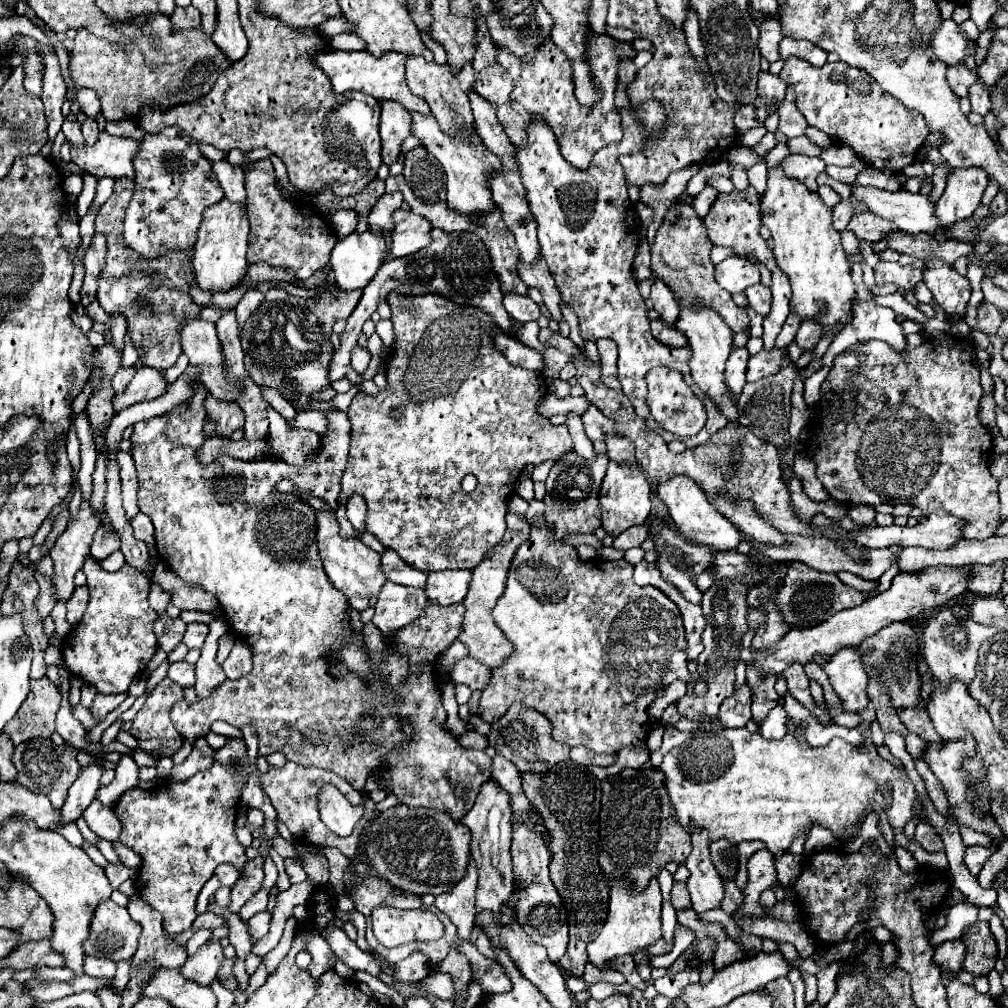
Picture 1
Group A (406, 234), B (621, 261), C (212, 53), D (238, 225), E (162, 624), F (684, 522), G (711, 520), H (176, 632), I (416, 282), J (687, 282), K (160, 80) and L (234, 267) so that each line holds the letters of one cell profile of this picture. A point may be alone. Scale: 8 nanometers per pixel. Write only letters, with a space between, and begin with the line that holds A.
A
B
C K
D L
E H
F G
I
J

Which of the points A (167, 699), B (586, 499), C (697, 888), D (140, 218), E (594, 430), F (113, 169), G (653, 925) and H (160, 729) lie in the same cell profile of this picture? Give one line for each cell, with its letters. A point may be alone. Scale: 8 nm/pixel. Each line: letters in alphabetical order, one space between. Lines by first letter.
A H
B
C
D
E
F
G

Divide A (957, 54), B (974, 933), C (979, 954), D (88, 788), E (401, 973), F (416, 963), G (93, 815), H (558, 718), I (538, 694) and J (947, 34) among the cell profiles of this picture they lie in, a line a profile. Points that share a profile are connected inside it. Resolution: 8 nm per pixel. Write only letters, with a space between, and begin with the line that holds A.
A J
B C
D
E F
G
H I

